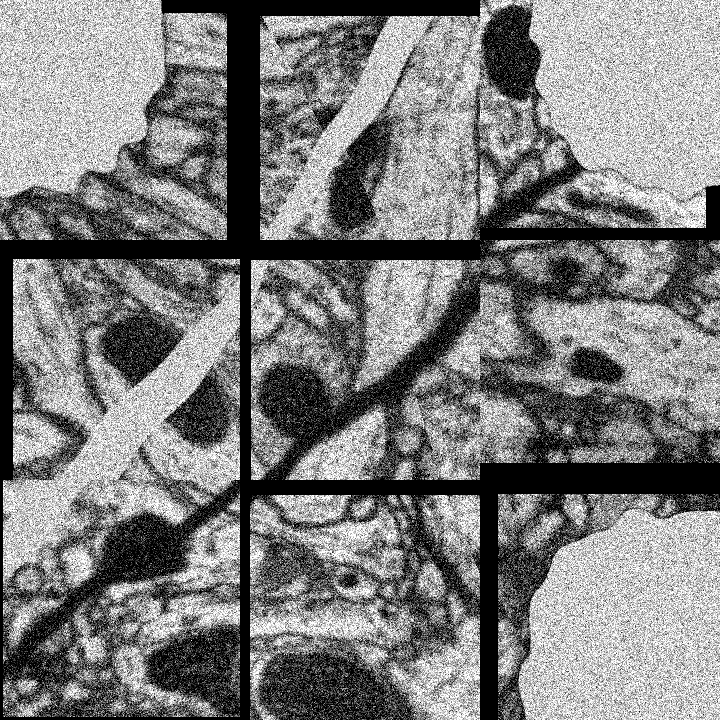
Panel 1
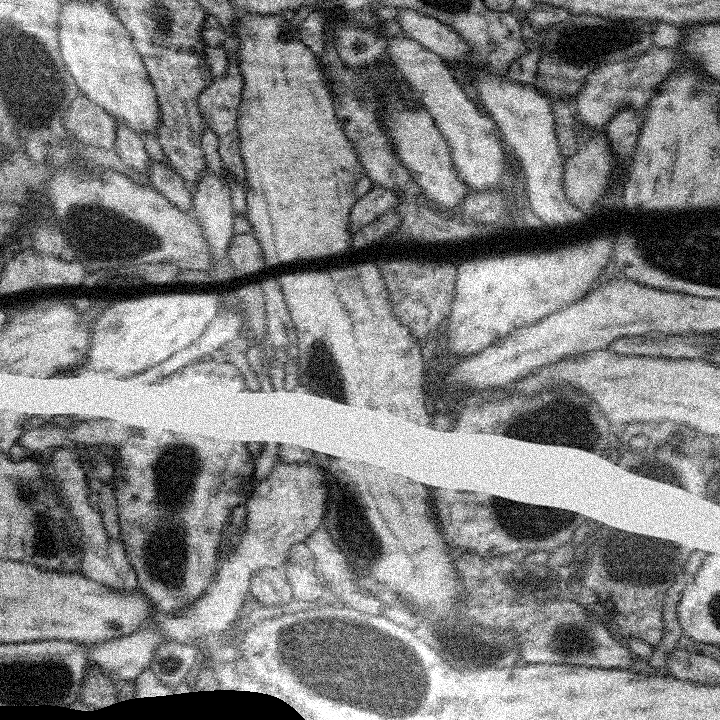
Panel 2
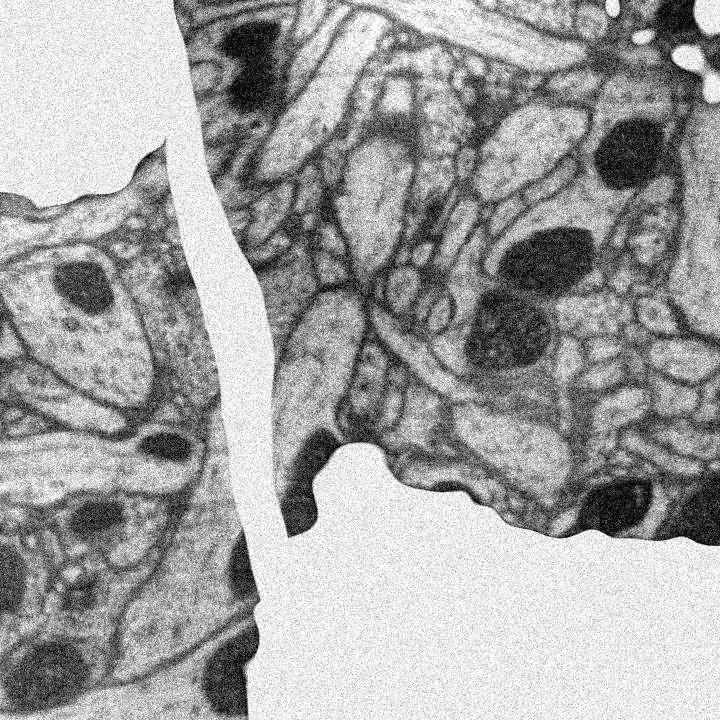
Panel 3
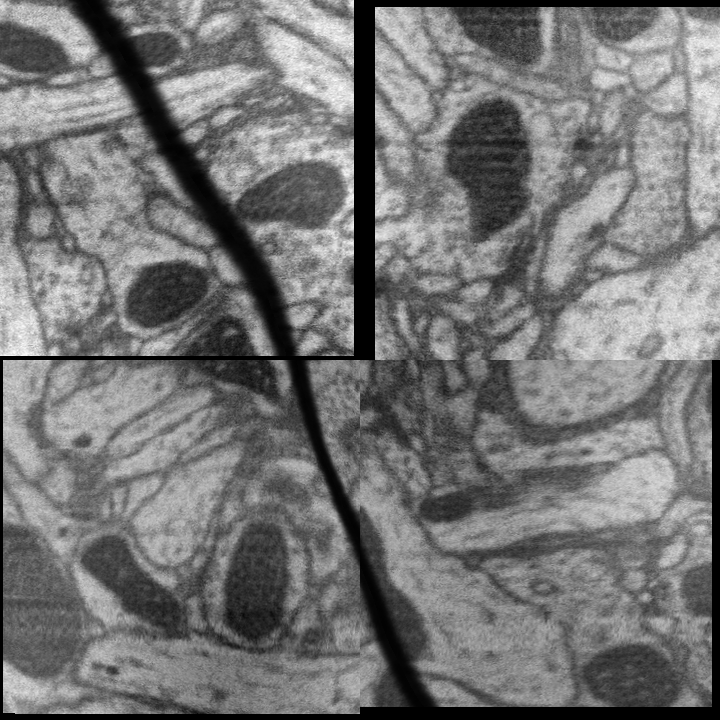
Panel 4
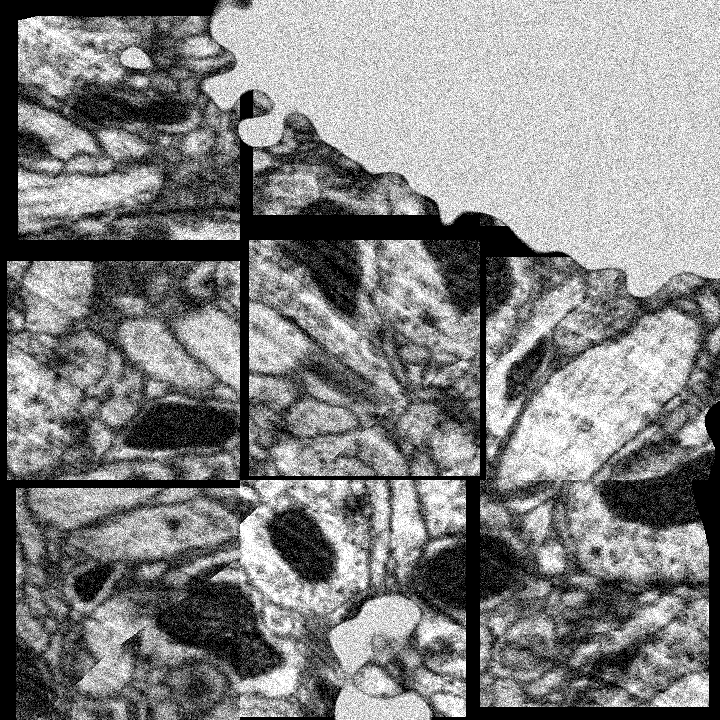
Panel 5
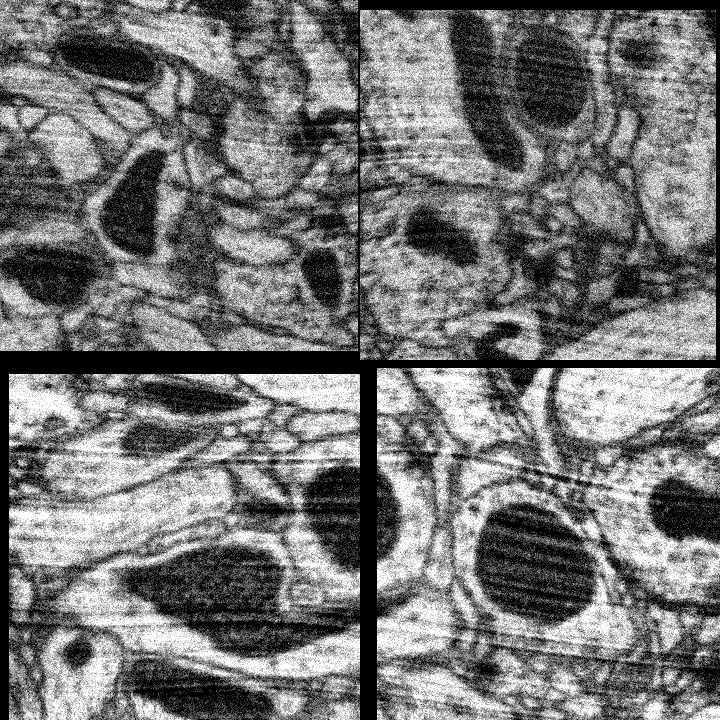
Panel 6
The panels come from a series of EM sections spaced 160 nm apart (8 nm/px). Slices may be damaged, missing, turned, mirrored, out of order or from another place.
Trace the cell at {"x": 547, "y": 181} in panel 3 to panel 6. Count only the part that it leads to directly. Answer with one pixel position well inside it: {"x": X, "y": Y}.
{"x": 175, "y": 337}

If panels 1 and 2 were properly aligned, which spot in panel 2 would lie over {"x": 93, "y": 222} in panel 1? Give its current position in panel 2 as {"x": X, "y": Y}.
{"x": 557, "y": 164}

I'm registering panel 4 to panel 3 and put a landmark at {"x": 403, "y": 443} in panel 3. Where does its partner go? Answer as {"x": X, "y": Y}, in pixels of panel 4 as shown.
{"x": 310, "y": 463}

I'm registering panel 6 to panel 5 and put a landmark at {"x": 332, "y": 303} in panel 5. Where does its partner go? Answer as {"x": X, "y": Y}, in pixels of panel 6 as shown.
{"x": 321, "y": 313}

